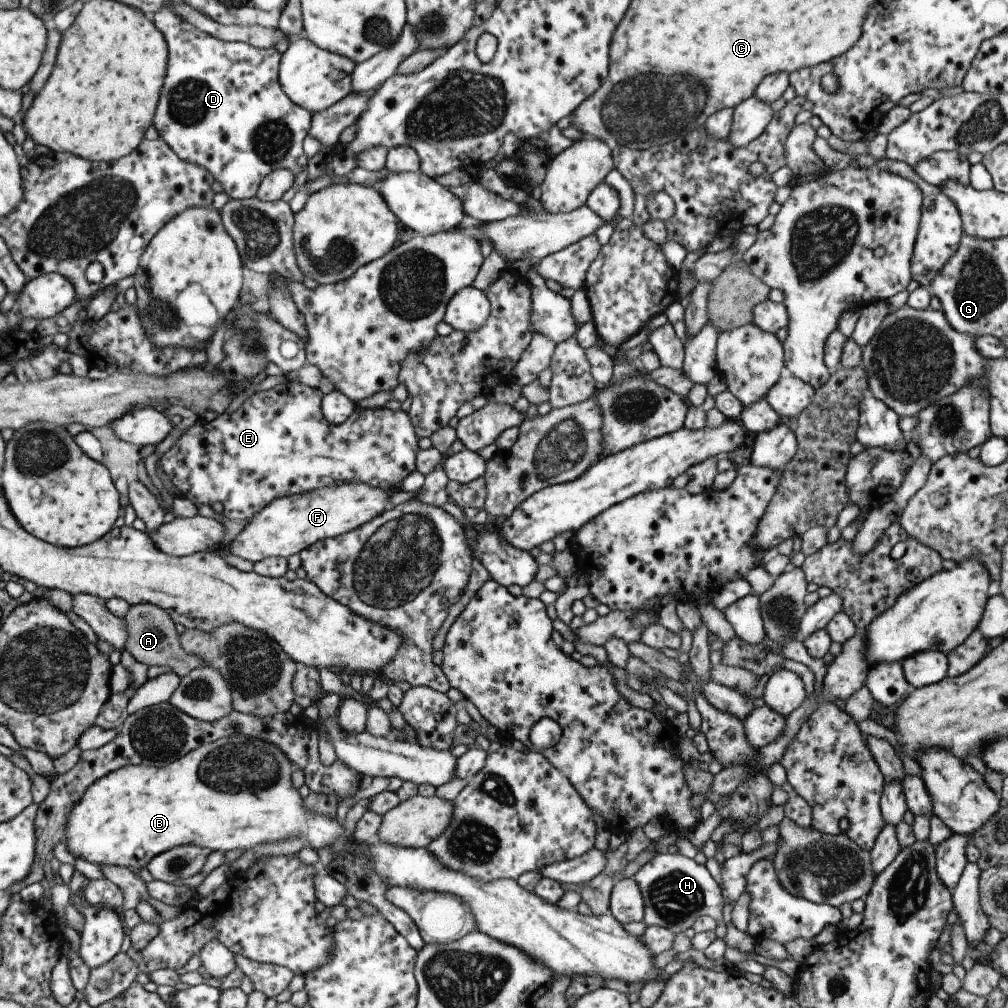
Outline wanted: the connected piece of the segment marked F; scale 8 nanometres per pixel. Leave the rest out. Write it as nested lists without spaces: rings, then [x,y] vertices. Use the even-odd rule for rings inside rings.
[[[343,483],[274,498],[261,511],[250,516],[226,551],[253,563],[267,557],[286,559],[313,543],[342,535],[380,515],[390,507],[387,499],[393,491],[367,483]]]

